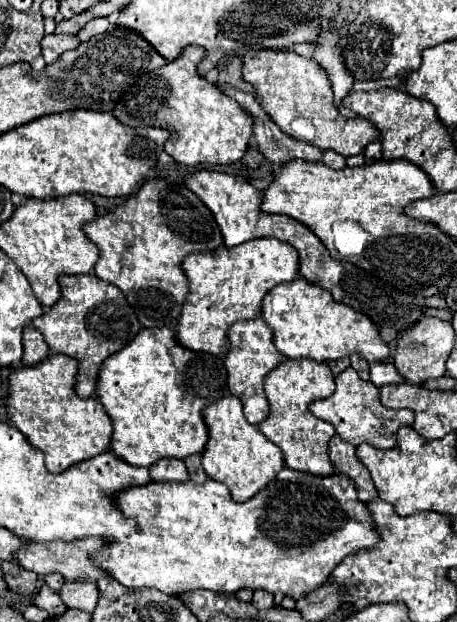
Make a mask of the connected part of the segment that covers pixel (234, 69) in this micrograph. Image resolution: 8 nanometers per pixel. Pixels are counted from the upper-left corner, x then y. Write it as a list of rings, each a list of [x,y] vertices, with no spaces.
[[[232,58],[228,64],[224,64],[224,68],[220,68],[220,78],[218,78],[220,84],[228,84],[228,86],[234,86],[238,90],[250,92],[250,94],[256,94],[256,90],[244,82],[242,78],[242,60],[241,58]]]

